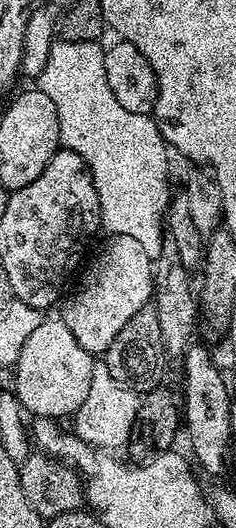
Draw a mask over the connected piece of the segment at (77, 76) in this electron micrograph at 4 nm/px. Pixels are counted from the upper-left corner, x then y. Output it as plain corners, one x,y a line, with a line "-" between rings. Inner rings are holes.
61,38
55,39
48,50
47,61
44,62
44,70
36,78
36,84
37,87
42,89
44,94
48,94
48,98
52,98
52,106
56,106
56,114
58,115
60,130
62,131
61,147
71,148
76,154
80,154
80,158
84,158
88,170
92,174
92,182
96,186
96,194
100,198
101,227
103,229
107,228
107,233
116,236
127,236
128,238
133,238
135,242
140,242
140,247
144,249
144,254
148,254
153,258
158,256
162,249
164,217
172,199
170,184
166,181
166,152
168,153
168,145
166,139
160,134
158,122
154,119
153,115
132,114
128,110
124,110
124,106
120,106
120,102
116,102
116,94
112,94
111,88
108,87
108,74
104,74
104,58
106,53
103,45
100,45
101,43
98,40
68,42

